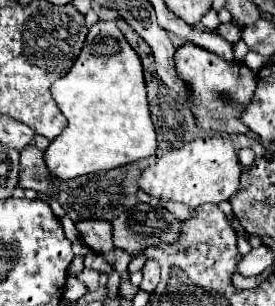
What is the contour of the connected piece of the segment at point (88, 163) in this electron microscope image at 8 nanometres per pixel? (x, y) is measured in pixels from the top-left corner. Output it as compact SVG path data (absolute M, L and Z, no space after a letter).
M98 21L90 27L74 67L52 85L52 97L68 119L68 127L44 153L46 165L56 177L76 179L88 173L110 171L156 153L142 61L116 23Z

